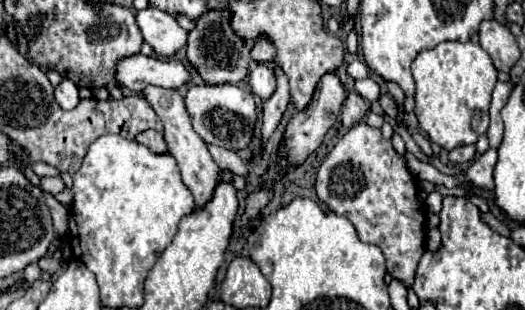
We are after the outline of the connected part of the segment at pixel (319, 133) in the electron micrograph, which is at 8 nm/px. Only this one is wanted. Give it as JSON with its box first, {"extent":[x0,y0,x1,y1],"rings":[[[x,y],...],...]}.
{"extent":[284,73,346,165],"rings":[[[326,73],[320,81],[318,81],[318,87],[316,87],[316,93],[314,93],[314,99],[312,103],[300,111],[300,113],[294,113],[292,119],[286,123],[286,129],[284,129],[284,139],[286,139],[286,147],[288,147],[288,159],[290,159],[290,165],[298,165],[302,163],[312,151],[316,151],[326,135],[326,131],[332,127],[332,123],[338,119],[338,113],[340,113],[340,107],[346,99],[346,93],[344,93],[344,87],[338,79],[336,73]]]}

